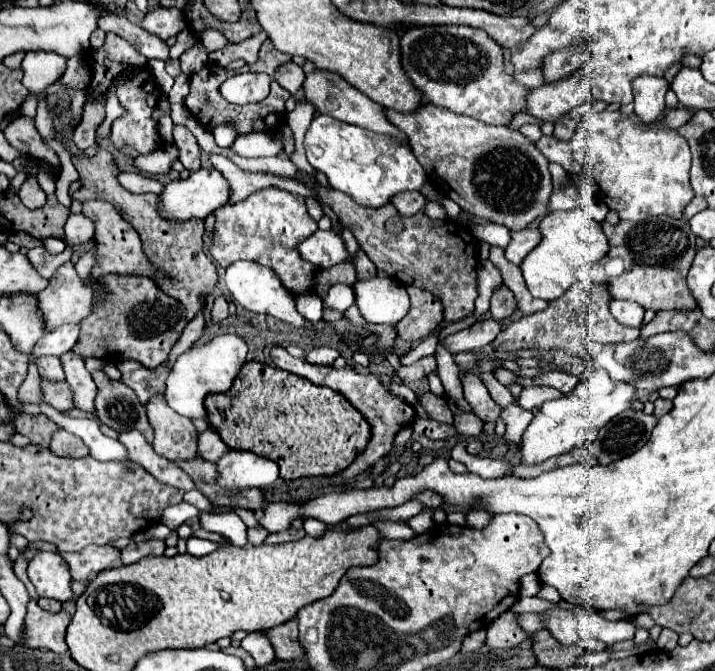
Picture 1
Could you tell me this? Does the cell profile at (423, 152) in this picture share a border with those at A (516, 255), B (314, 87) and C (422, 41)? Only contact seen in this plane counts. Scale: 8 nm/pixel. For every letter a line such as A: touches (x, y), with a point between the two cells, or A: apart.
A: touches (519, 229)
B: touches (396, 127)
C: touches (465, 115)

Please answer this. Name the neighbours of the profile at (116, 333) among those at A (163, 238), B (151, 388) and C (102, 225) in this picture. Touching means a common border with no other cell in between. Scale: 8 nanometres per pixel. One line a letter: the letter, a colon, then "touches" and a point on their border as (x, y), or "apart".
A: touches (170, 296)
B: touches (142, 363)
C: touches (124, 274)

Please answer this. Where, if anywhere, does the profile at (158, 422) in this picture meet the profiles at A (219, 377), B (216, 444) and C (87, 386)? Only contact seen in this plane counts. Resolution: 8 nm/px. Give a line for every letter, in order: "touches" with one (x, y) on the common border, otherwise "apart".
A: touches (174, 409)
B: touches (197, 444)
C: apart

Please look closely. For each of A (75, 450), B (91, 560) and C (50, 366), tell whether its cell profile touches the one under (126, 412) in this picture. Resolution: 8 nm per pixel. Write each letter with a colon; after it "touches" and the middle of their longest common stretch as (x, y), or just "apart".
A: apart
B: apart
C: apart

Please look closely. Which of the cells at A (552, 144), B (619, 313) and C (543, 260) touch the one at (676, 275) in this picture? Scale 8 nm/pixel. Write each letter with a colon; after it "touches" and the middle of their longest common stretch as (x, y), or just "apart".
A: touches (652, 218)
B: touches (630, 300)
C: touches (607, 241)

